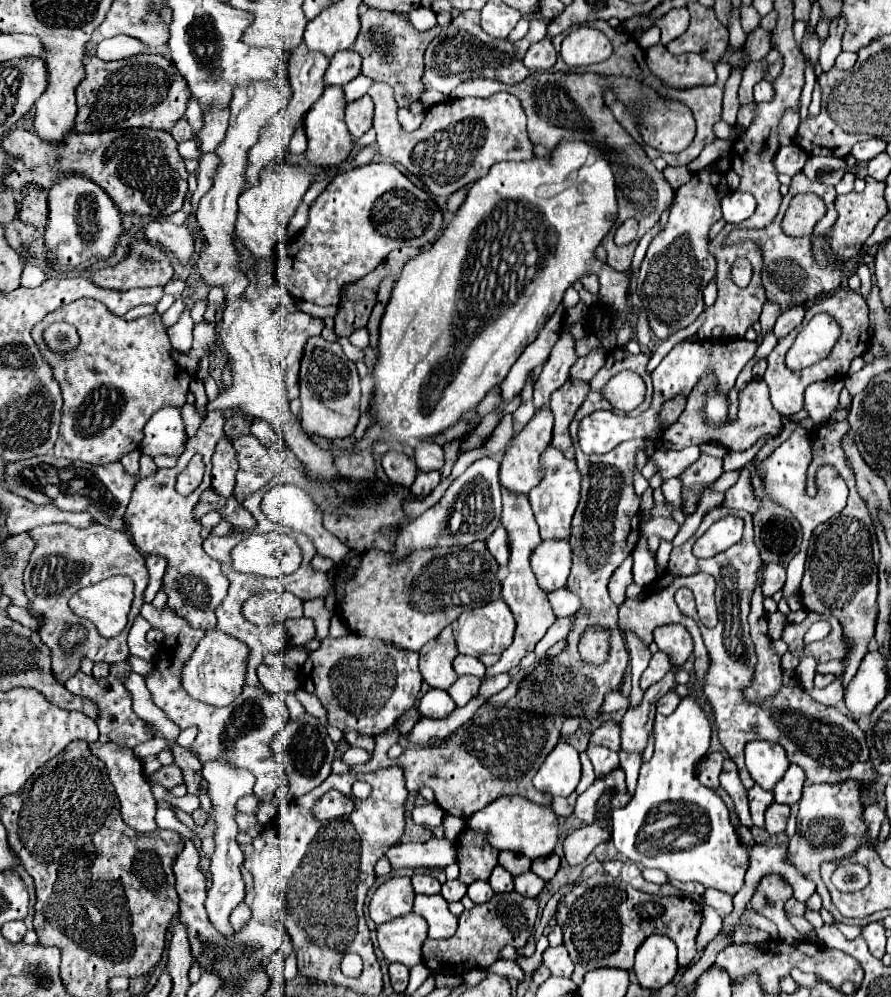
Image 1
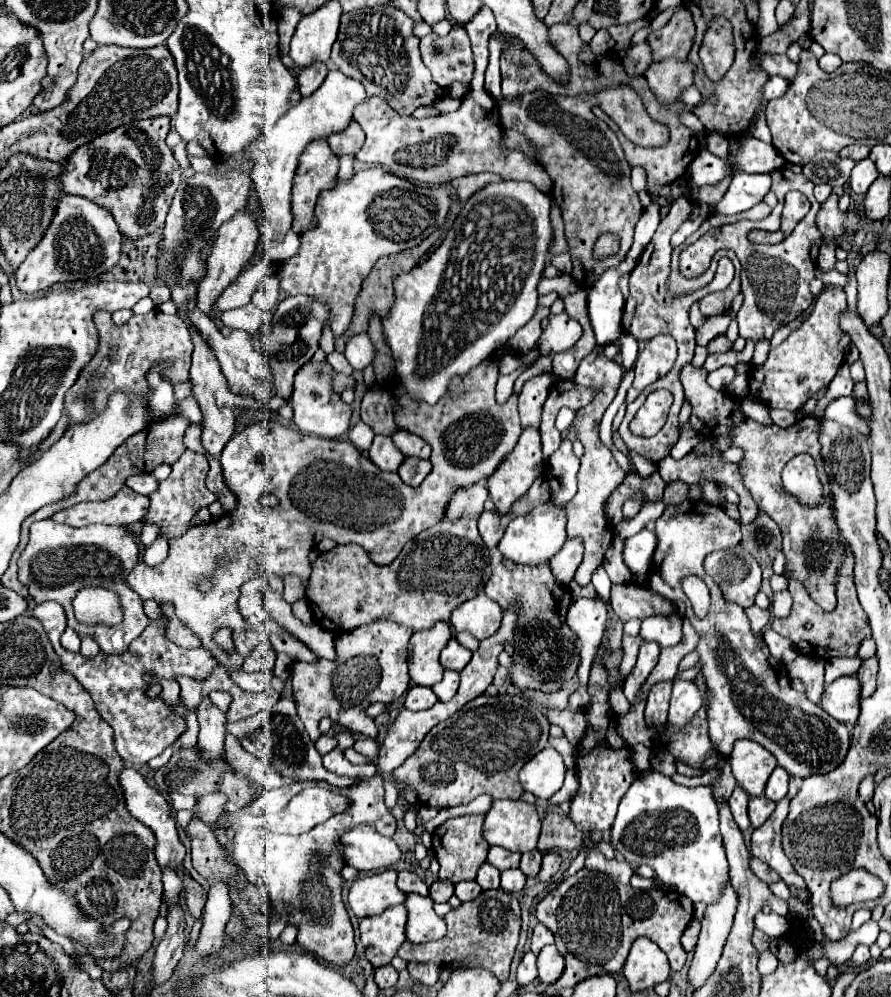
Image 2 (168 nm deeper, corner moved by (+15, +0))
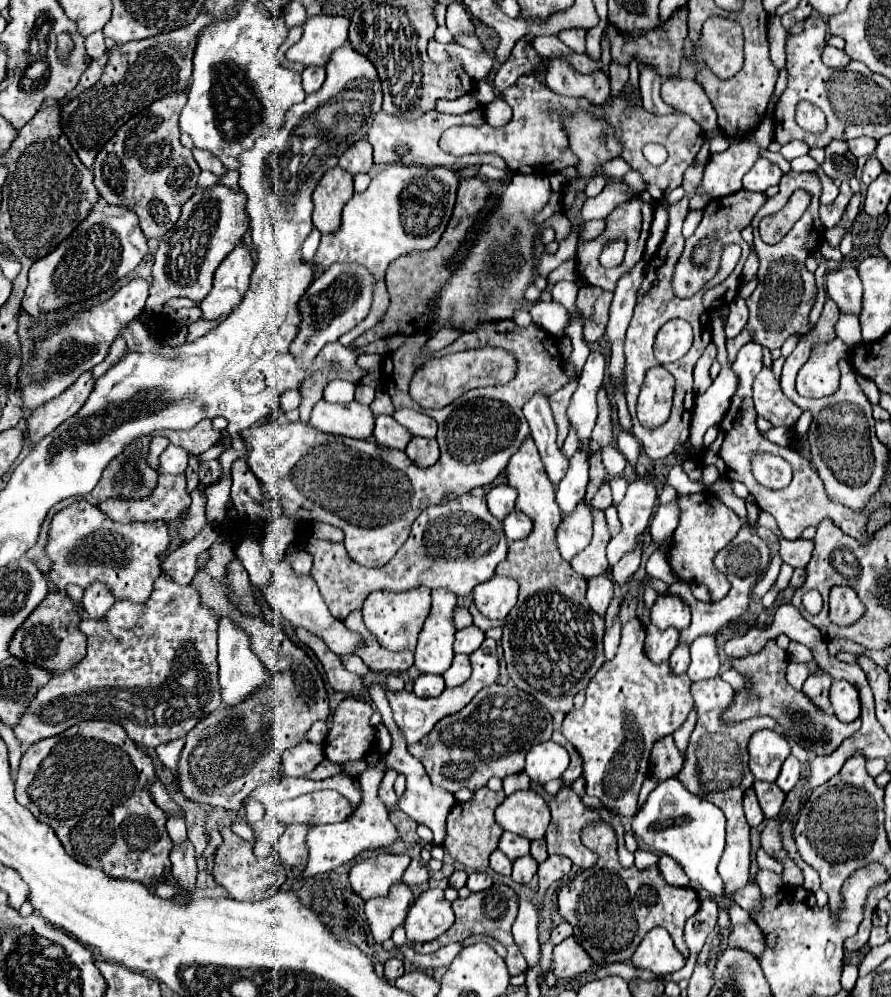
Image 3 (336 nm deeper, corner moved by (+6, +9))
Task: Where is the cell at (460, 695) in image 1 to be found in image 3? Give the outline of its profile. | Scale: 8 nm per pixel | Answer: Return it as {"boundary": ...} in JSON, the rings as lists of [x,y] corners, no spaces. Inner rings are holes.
{"boundary":[[[455,654],[451,668],[443,674],[443,678],[445,678],[445,686],[447,686],[447,688],[461,686],[463,682],[469,680],[469,676],[471,676],[469,656],[465,656],[465,654]]]}

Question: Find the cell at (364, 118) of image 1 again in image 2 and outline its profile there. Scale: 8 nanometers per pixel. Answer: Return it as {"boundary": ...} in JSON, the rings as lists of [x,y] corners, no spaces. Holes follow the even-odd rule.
{"boundary":[[[354,119],[344,131],[338,131],[336,135],[328,137],[328,145],[336,155],[344,155],[344,153],[356,155],[362,143],[364,143],[364,131],[360,125],[354,123]]]}

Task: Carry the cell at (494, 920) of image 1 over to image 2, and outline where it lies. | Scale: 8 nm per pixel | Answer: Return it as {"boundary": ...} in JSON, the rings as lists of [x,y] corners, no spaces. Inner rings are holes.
{"boundary":[[[502,889],[482,891],[474,901],[462,903],[446,915],[448,933],[440,941],[430,943],[410,943],[404,941],[398,949],[398,957],[416,963],[436,963],[438,967],[450,967],[454,961],[470,967],[484,967],[492,971],[498,981],[506,981],[510,975],[510,965],[520,933],[520,905],[516,897]]]}

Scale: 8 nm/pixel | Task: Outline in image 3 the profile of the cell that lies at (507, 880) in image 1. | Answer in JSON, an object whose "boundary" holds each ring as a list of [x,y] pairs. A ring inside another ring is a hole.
{"boundary":[[[495,850],[491,854],[491,868],[503,876],[511,876],[511,860],[501,850]]]}

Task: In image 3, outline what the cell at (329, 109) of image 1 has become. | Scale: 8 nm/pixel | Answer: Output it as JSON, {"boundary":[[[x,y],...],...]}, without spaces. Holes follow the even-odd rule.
{"boundary":[[[339,166],[325,172],[313,194],[313,226],[321,234],[335,234],[341,226],[341,210],[353,196],[353,176]]]}

